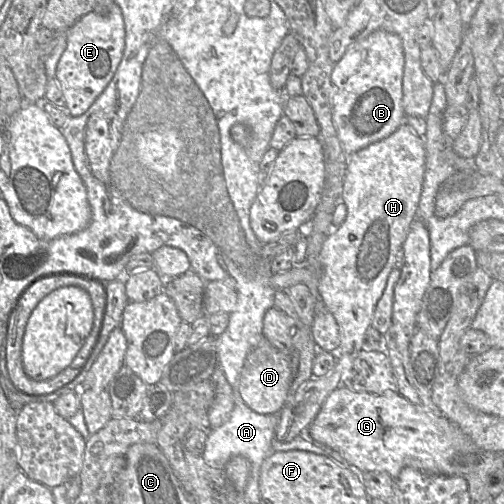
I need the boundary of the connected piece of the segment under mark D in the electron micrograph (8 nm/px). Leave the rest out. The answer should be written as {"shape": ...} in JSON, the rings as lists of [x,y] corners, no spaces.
{"shape":[[[267,339],[252,349],[246,356],[240,373],[238,390],[245,404],[259,414],[279,413],[285,405],[291,386],[292,370],[290,359]]]}

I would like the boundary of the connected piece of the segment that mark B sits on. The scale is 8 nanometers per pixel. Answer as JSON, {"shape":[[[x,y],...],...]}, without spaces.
{"shape":[[[376,30],[351,44],[332,74],[332,121],[347,156],[381,141],[406,123],[402,106],[404,51],[401,38]]]}

